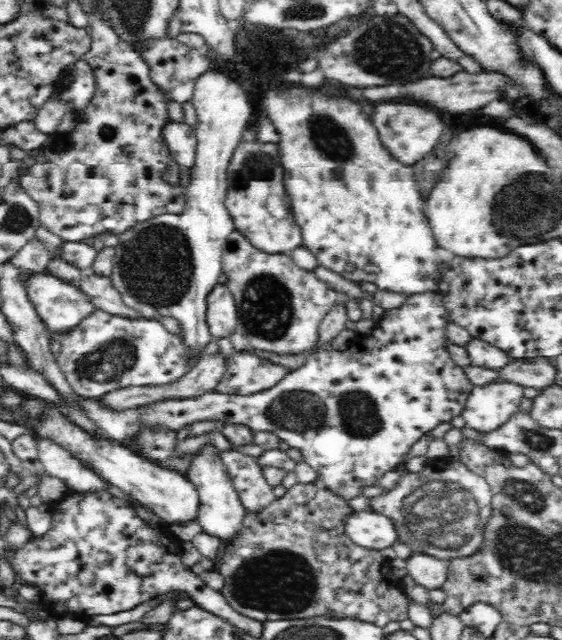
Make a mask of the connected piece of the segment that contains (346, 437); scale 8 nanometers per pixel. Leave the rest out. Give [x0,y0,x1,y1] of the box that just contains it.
[80,291,473,500]

